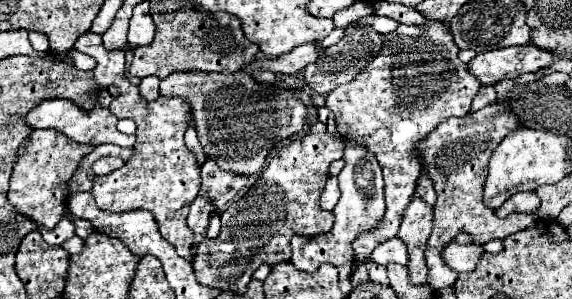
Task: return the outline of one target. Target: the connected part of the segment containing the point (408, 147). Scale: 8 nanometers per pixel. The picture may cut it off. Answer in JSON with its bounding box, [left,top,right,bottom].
[325,20,481,262]

